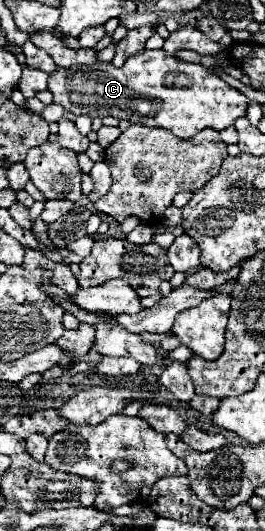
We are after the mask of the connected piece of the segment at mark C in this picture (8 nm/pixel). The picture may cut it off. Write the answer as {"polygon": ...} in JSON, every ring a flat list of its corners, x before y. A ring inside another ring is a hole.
{"polygon":[[143,50,135,56,129,56,129,60,121,68,107,62,97,62,91,66,75,64,69,68,57,68,57,72,49,76,49,90,53,92,53,102,61,104,65,110,73,114,87,114,91,118,117,116,149,128,167,128,181,138,191,138,195,136,195,132,203,128,229,128,235,122,235,118,245,116,249,104,249,98,245,94,229,86,219,76,211,74,201,64,189,64,175,56,165,56,163,50]]}

